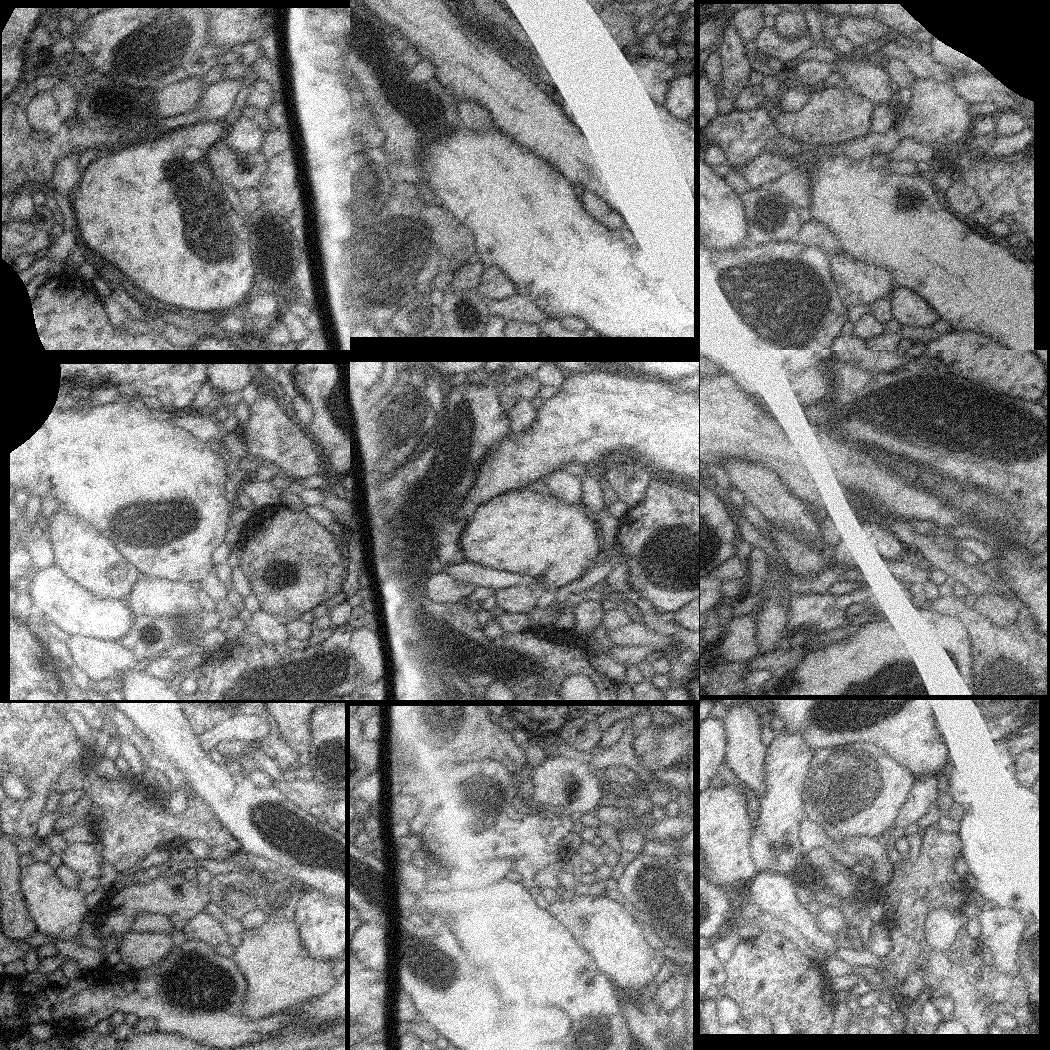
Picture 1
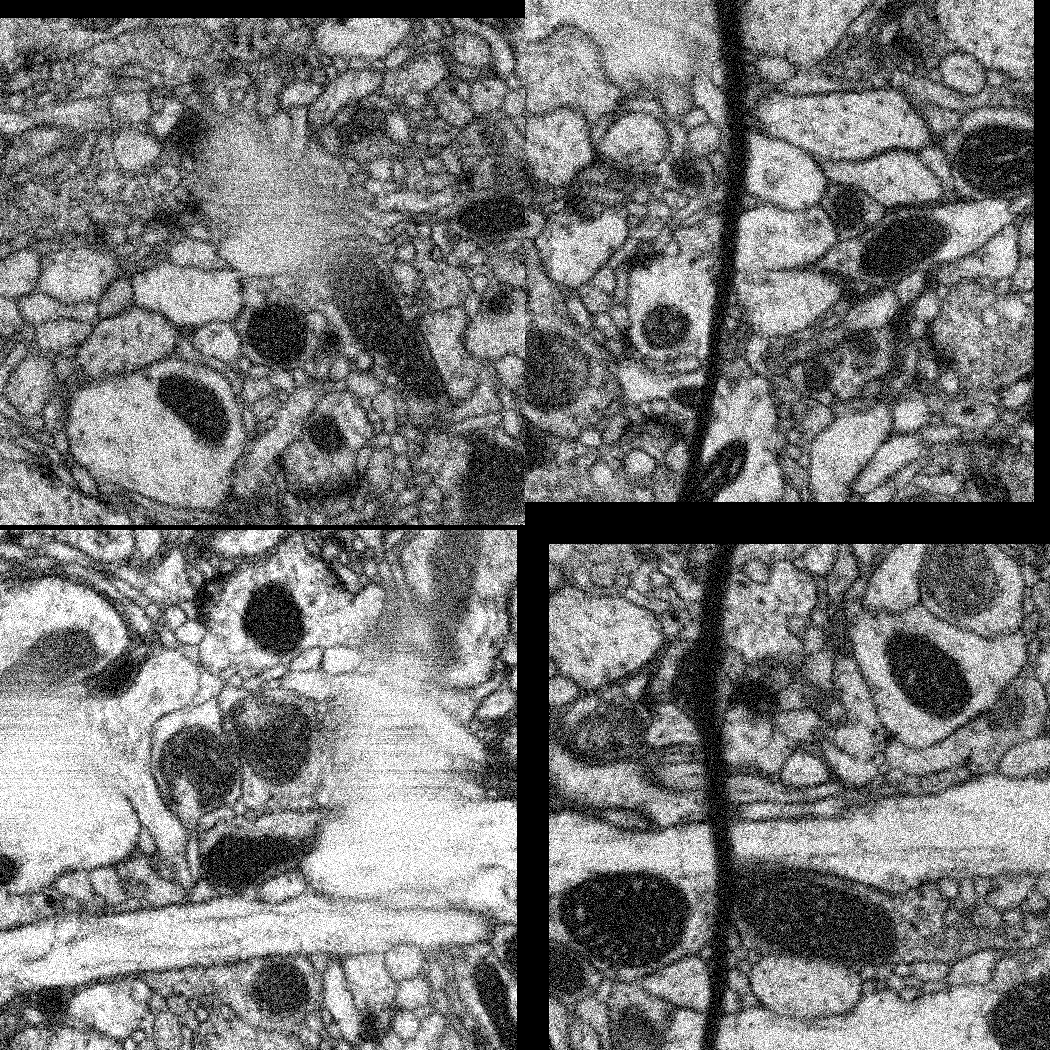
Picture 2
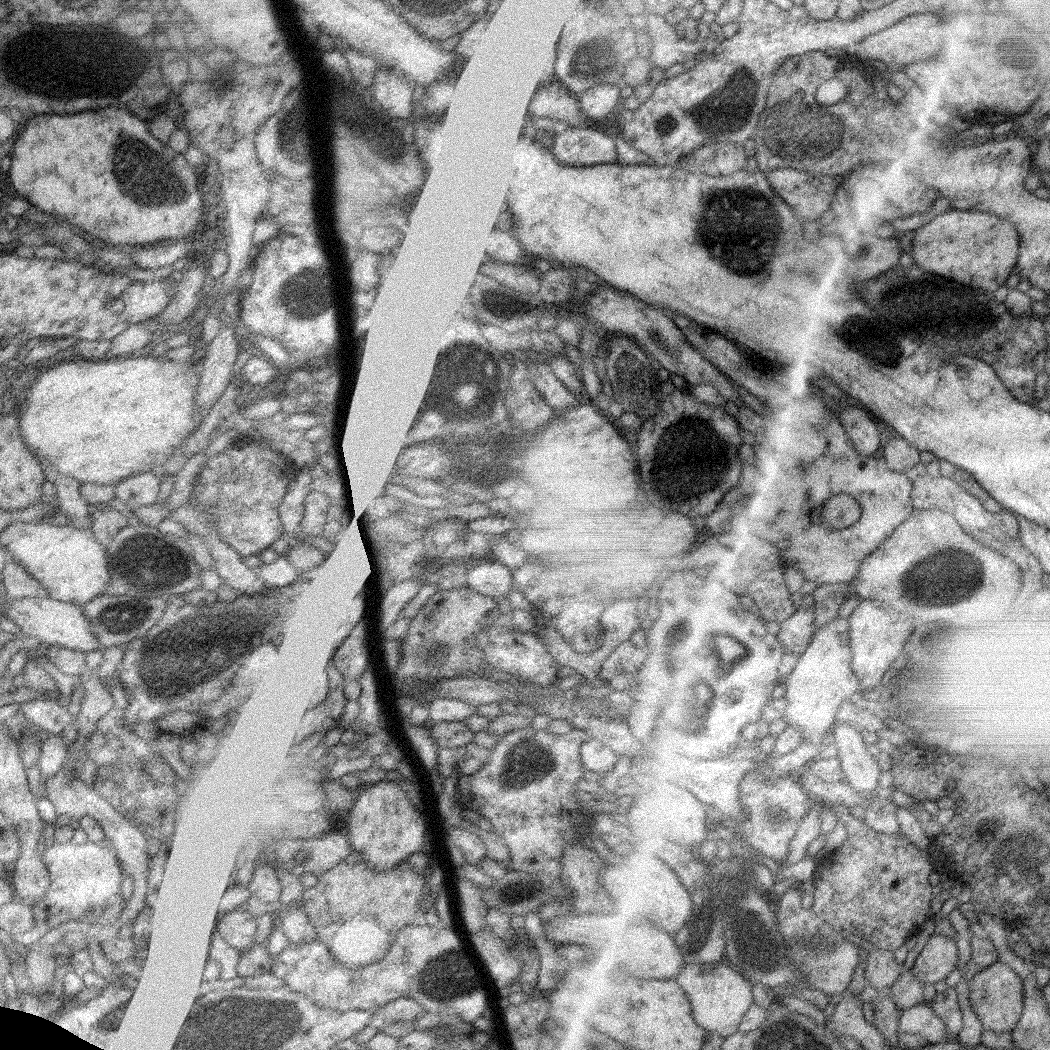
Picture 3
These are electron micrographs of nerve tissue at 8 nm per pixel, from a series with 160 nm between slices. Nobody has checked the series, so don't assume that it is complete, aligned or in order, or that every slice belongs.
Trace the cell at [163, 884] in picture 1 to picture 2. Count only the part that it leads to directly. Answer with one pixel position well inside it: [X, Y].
[451, 97]

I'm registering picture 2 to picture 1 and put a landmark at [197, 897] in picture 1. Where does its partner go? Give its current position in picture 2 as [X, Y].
[462, 114]

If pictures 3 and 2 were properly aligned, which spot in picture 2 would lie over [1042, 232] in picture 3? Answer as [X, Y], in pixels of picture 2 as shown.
[874, 1039]

